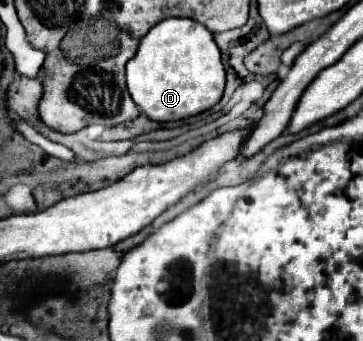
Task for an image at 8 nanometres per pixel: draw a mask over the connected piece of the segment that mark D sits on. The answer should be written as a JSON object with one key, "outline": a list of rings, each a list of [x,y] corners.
{"outline":[[[166,19],[150,29],[142,39],[136,55],[126,63],[126,83],[134,103],[152,119],[152,121],[178,121],[192,115],[198,115],[214,107],[224,93],[226,71],[220,59],[220,49],[214,43],[212,33],[202,27],[202,23],[192,19]]]}

